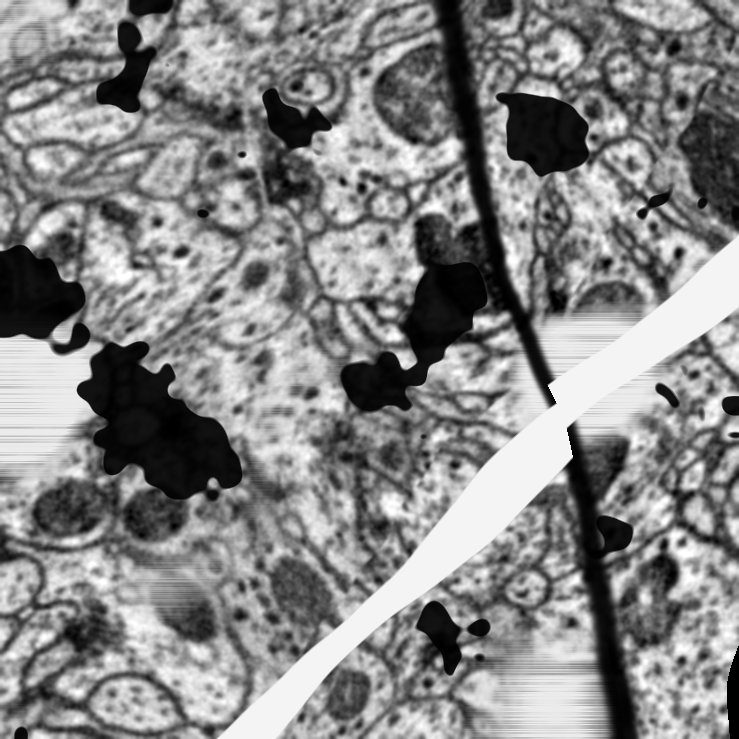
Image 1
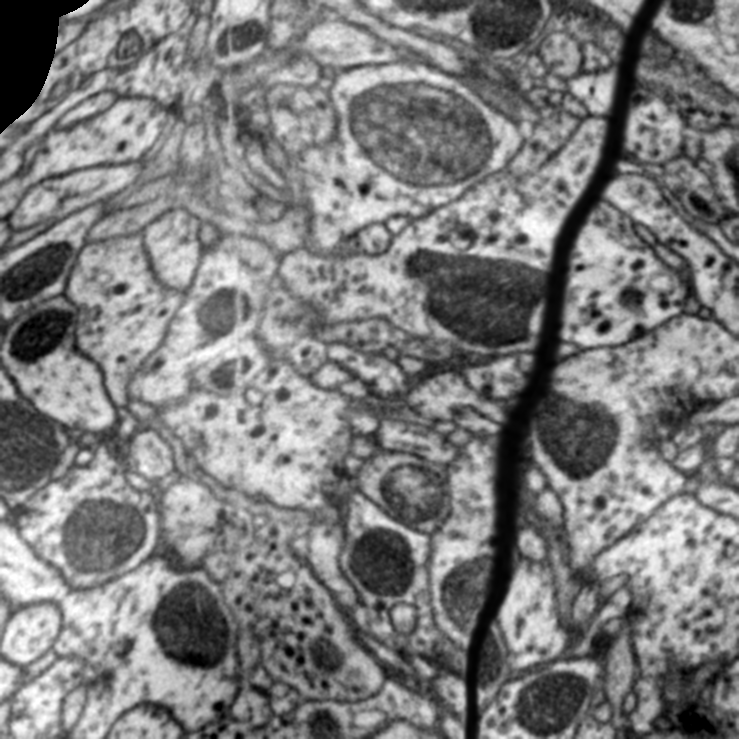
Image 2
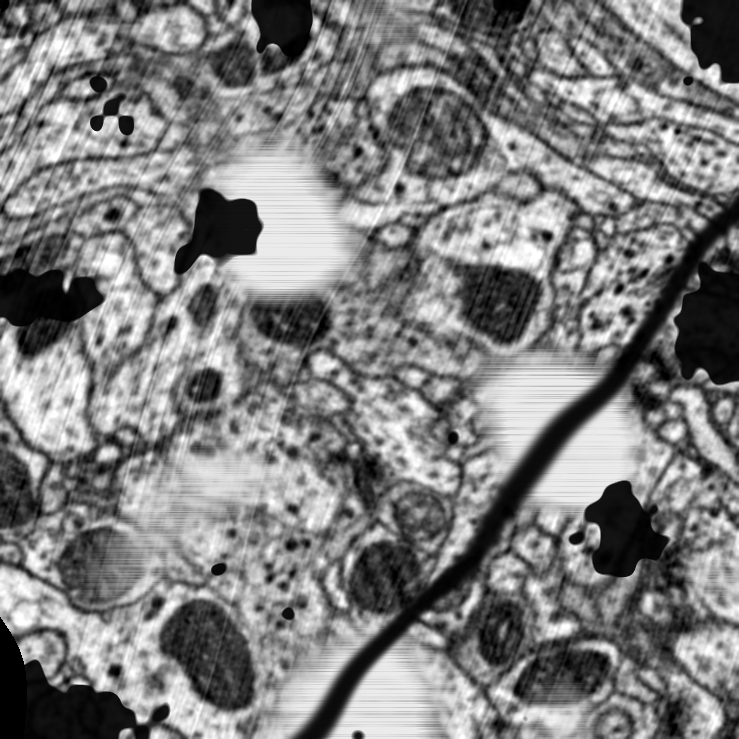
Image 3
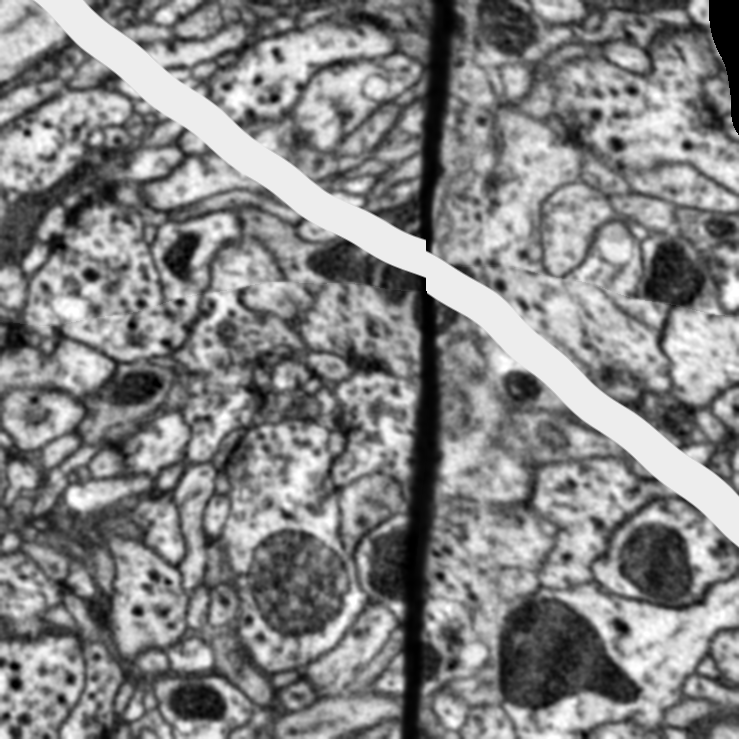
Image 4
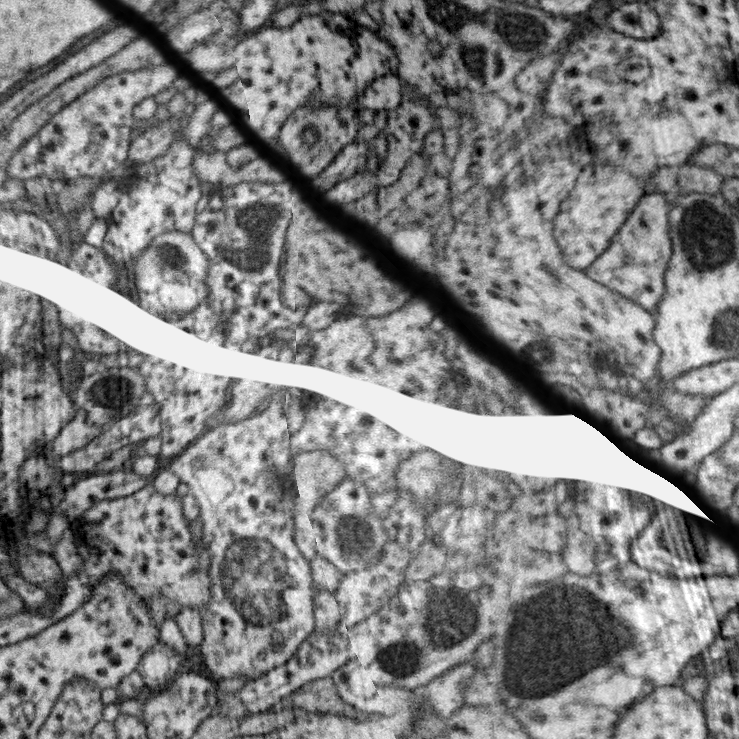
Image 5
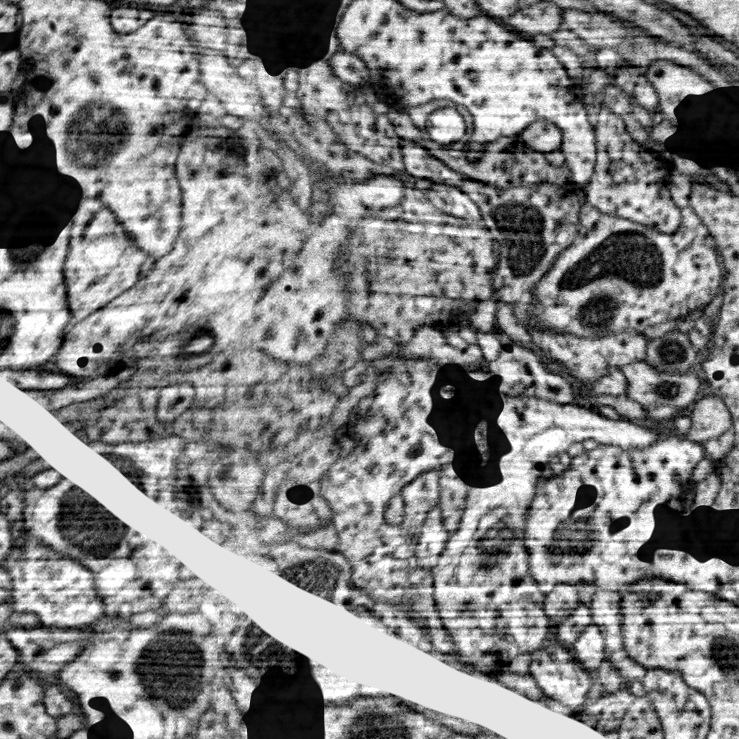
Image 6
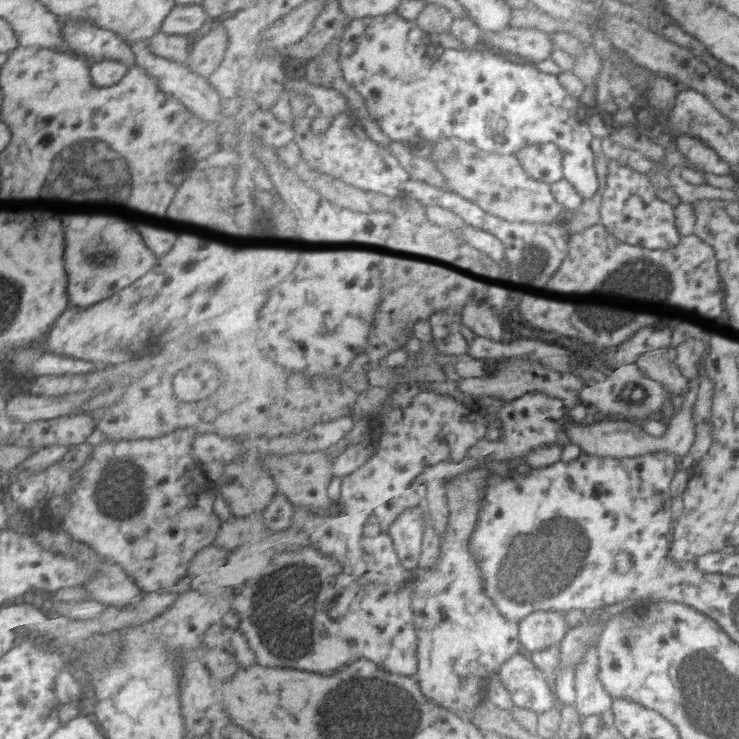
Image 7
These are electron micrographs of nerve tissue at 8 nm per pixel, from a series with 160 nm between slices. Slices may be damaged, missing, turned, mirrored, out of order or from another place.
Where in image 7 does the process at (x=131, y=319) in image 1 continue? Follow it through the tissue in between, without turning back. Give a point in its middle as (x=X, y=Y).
(x=100, y=252)

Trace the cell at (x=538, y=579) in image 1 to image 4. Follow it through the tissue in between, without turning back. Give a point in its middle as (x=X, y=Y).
(x=222, y=602)

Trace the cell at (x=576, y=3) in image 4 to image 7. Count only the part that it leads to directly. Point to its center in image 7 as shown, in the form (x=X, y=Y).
(x=181, y=20)

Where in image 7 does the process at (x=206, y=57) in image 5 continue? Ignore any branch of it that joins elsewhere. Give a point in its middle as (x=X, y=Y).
(x=532, y=44)

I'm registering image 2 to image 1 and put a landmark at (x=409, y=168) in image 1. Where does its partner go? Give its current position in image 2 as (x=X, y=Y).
(x=382, y=203)

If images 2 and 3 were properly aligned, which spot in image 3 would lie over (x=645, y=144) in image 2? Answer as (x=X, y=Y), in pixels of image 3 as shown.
(x=702, y=171)

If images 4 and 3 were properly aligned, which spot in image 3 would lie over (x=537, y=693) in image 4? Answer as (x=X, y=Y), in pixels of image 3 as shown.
(x=224, y=698)

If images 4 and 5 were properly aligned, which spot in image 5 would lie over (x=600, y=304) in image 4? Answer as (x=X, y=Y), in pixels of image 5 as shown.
(x=582, y=296)

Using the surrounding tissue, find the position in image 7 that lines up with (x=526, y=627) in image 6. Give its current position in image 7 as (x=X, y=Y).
(x=498, y=644)

